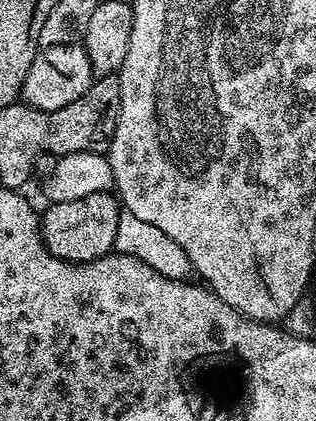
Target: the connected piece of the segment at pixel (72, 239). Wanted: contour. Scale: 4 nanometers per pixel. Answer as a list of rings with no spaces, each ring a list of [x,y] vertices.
[[[110,191],[91,193],[67,204],[54,204],[41,212],[41,235],[48,252],[58,260],[83,264],[108,255],[115,247],[121,204]]]

